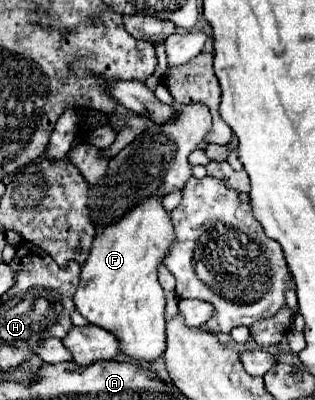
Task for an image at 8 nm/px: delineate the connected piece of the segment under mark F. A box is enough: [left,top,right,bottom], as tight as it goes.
[74,199,174,361]

